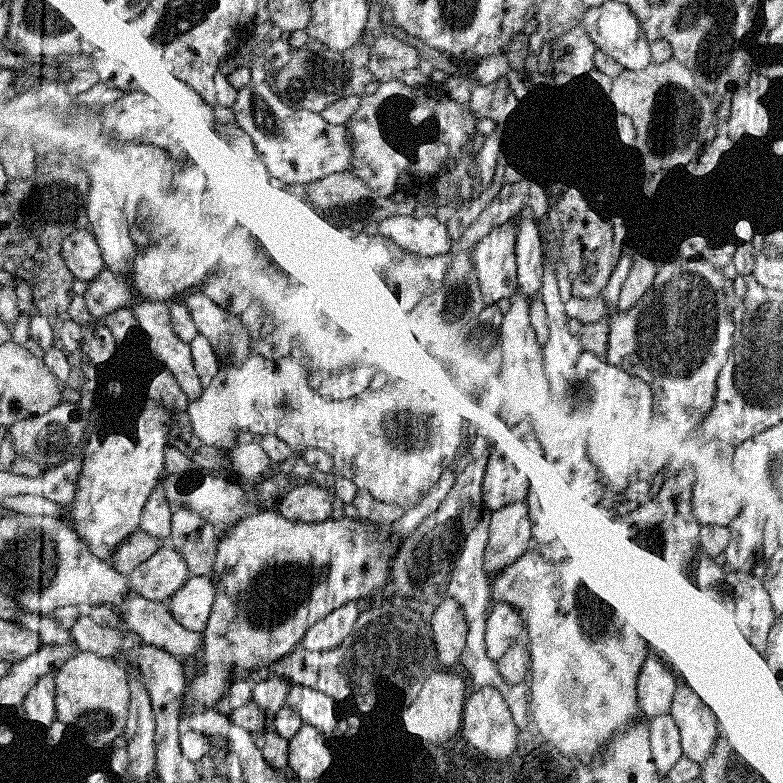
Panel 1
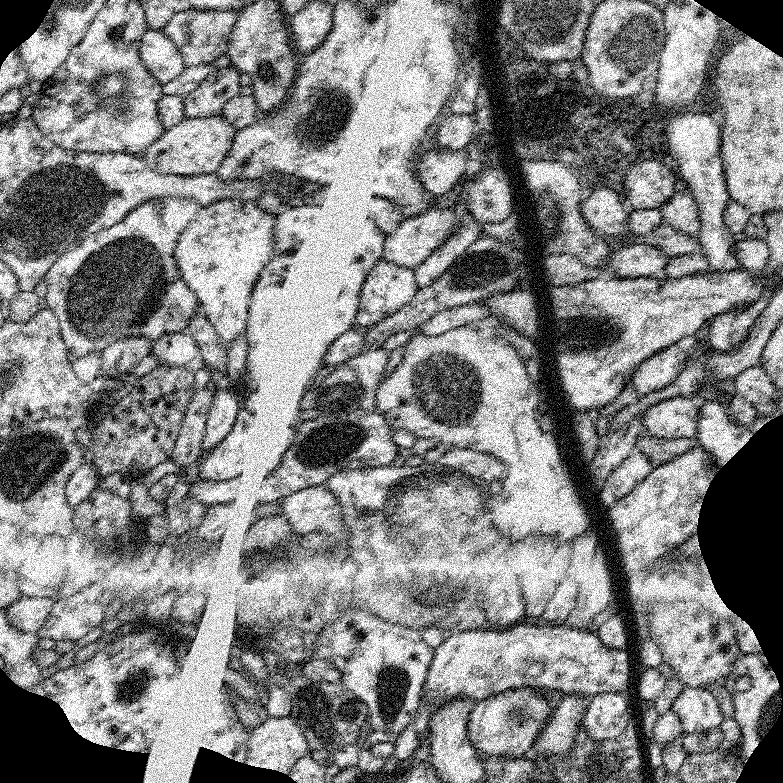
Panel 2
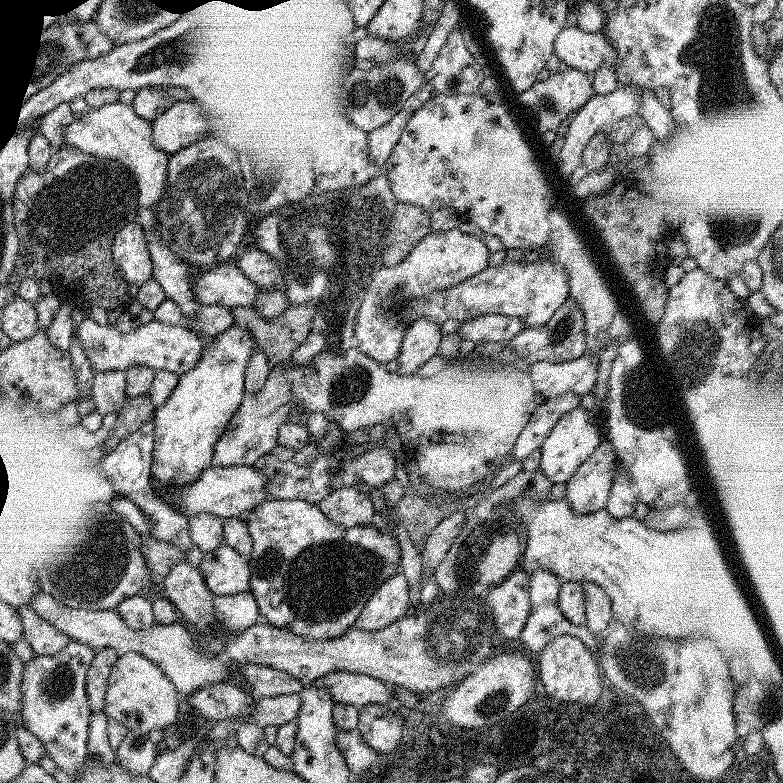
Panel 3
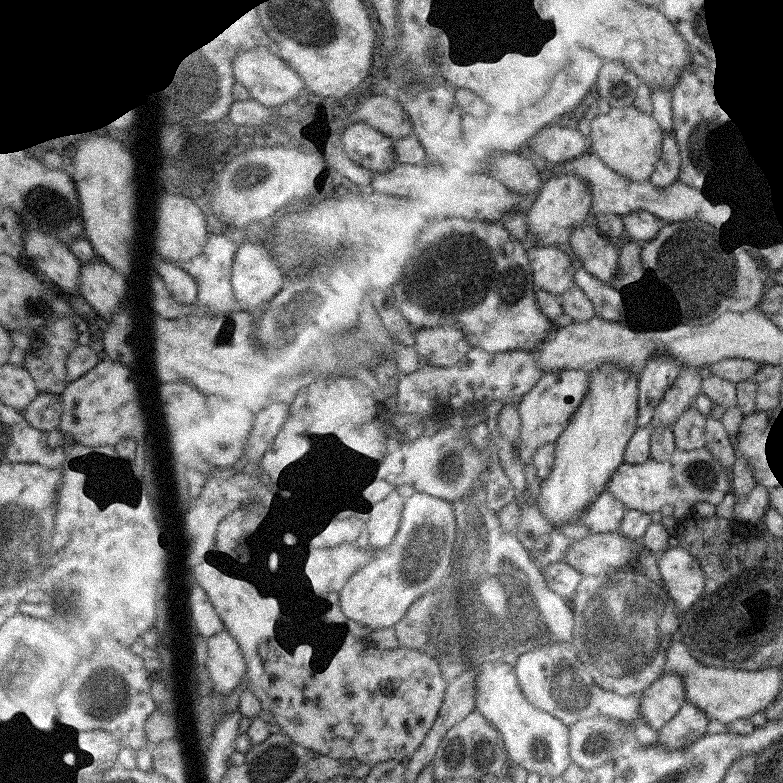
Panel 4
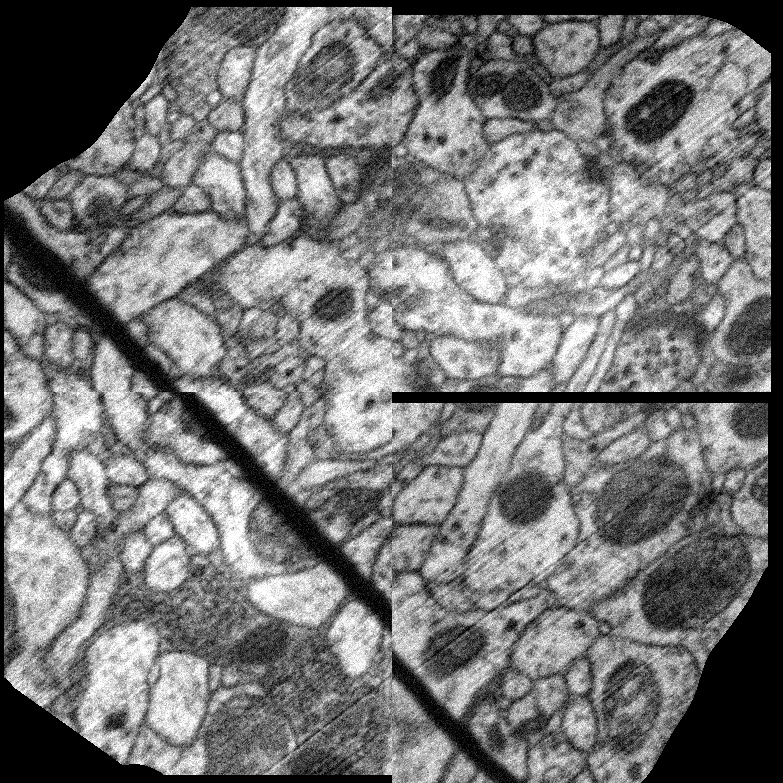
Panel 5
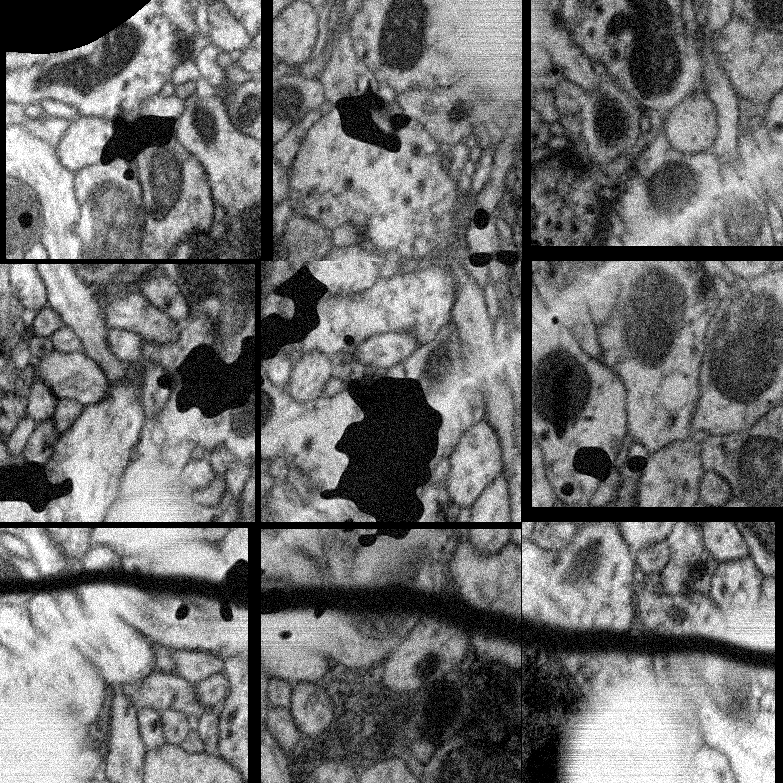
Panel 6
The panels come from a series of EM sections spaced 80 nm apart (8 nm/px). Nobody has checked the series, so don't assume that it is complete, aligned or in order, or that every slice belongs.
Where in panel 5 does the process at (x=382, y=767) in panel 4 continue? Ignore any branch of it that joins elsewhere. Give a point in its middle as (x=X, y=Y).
(x=580, y=116)

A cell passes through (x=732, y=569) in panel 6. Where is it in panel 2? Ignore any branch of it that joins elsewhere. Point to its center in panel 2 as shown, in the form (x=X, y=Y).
(x=201, y=34)

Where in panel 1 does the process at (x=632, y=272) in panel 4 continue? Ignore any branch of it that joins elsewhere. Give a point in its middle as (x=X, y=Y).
(x=139, y=547)

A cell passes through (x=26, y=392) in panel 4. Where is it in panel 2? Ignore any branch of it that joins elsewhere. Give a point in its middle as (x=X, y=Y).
(x=164, y=60)

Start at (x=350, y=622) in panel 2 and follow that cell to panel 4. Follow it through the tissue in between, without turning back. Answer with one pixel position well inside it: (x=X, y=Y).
(x=537, y=740)

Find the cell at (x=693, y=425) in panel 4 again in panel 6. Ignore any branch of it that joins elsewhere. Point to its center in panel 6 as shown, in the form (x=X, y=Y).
(x=7, y=409)

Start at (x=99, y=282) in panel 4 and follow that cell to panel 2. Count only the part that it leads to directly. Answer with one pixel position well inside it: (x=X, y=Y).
(x=309, y=26)

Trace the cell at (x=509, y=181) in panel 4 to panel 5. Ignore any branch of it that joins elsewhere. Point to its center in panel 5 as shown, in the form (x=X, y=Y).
(x=122, y=470)

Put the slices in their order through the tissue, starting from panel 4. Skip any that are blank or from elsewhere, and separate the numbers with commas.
4, 3, 6, 5, 1, 2

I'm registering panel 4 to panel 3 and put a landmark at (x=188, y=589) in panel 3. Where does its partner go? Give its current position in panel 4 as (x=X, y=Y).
(x=593, y=249)

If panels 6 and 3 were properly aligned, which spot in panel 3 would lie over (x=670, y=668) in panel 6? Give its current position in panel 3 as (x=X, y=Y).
(x=750, y=710)

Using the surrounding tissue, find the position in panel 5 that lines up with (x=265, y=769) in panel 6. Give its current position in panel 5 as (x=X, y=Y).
(x=100, y=581)

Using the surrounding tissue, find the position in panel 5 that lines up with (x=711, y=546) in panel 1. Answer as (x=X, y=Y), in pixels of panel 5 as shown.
(x=504, y=685)

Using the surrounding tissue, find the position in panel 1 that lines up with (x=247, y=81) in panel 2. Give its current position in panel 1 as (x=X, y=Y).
(x=723, y=568)

